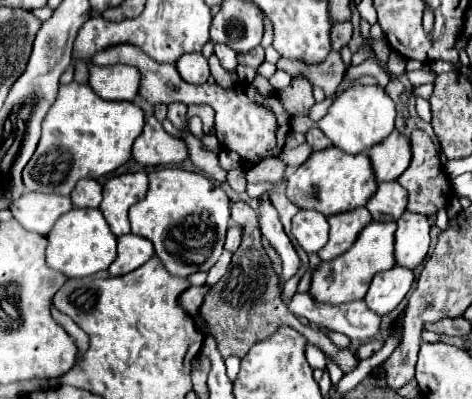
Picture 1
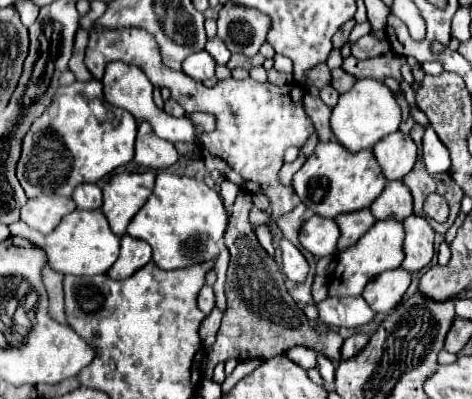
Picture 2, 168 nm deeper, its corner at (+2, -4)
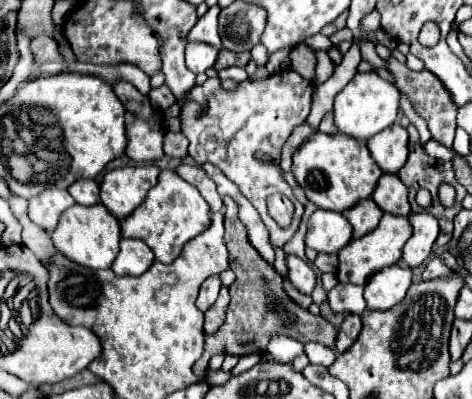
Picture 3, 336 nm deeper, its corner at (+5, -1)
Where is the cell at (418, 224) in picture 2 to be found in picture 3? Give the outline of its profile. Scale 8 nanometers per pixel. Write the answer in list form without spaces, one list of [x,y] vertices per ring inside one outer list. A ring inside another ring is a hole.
[[[427,211],[411,213],[409,221],[413,225],[413,235],[405,243],[401,261],[405,265],[409,265],[409,267],[419,267],[419,265],[423,265],[427,261],[427,257],[431,253],[431,247],[433,247],[437,235],[439,235],[439,223]]]

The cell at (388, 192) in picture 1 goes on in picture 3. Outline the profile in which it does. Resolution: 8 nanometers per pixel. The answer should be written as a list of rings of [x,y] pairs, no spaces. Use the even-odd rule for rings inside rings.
[[[383,173],[381,175],[371,199],[385,213],[409,215],[409,211],[411,211],[409,201],[407,201],[407,189],[401,183],[401,179],[397,175],[393,175],[393,173]]]

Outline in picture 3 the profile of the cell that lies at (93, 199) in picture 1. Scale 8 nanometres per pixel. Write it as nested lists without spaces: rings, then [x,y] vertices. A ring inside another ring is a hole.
[[[77,179],[71,187],[69,193],[79,205],[95,205],[99,199],[99,185],[93,179]]]

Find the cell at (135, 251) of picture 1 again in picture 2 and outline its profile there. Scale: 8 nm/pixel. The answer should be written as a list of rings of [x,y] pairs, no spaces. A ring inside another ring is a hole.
[[[126,234],[120,240],[120,244],[122,244],[120,256],[116,264],[112,264],[112,268],[108,270],[108,276],[118,278],[118,280],[132,276],[136,270],[140,270],[144,264],[152,260],[152,248],[144,240],[136,240]]]

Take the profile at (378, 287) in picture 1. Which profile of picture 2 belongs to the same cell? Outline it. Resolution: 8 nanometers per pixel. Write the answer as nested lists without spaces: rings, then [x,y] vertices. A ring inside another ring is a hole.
[[[394,268],[370,280],[362,292],[362,298],[376,314],[390,312],[410,286],[410,274],[404,268]]]

